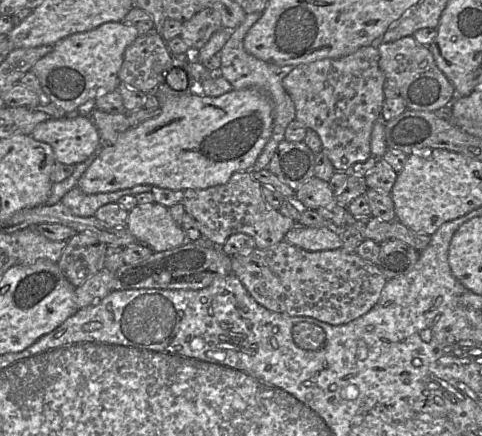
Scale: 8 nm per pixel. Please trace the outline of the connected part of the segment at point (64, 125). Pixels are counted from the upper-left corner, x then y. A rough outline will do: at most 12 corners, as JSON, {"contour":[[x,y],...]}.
{"contour":[[87,112],[42,122],[30,135],[55,160],[82,163],[101,147]]}

